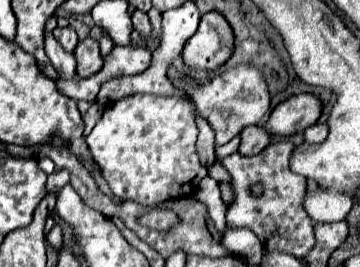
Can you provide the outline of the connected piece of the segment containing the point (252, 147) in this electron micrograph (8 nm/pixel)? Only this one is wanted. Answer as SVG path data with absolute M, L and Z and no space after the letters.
M246 126L240 136L242 136L242 142L238 152L244 156L258 154L272 142L272 134L266 132L262 126Z

